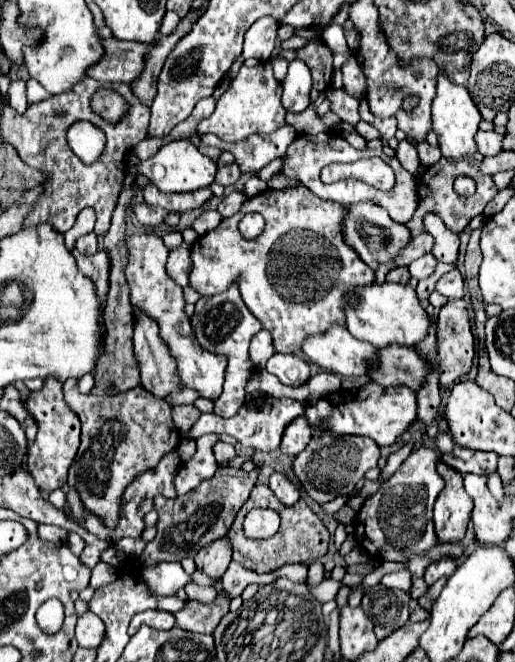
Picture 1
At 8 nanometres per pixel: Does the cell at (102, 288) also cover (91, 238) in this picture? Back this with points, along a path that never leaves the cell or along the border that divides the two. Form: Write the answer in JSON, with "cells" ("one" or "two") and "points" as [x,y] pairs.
{"cells":"two","points":[[75,248],[78,249],[80,253],[83,253],[87,256],[95,255],[98,251]]}

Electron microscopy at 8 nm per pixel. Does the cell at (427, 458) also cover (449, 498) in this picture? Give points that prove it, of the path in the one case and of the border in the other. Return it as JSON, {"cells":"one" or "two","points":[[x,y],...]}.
{"cells":"two","points":[[439,462],[437,470],[445,483],[433,508],[434,529],[439,543]]}

